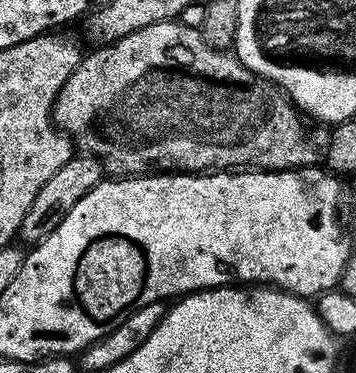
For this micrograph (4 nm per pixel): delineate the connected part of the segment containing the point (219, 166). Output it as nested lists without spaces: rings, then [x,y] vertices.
[[[165,20],[156,22],[152,26],[144,26],[144,30],[136,30],[136,34],[128,34],[120,38],[115,44],[95,47],[92,51],[83,55],[82,61],[76,66],[76,70],[64,82],[60,94],[54,103],[54,123],[70,137],[71,141],[85,155],[94,156],[102,163],[107,173],[118,178],[129,178],[131,176],[144,176],[147,174],[172,172],[192,172],[201,174],[203,172],[224,172],[227,170],[269,170],[280,172],[288,168],[308,168],[317,165],[323,159],[323,149],[318,149],[316,141],[310,137],[306,129],[307,121],[303,119],[289,96],[270,80],[263,80],[248,66],[238,61],[238,57],[229,51],[221,52],[208,42],[204,42],[201,31],[190,28],[178,20]]]

